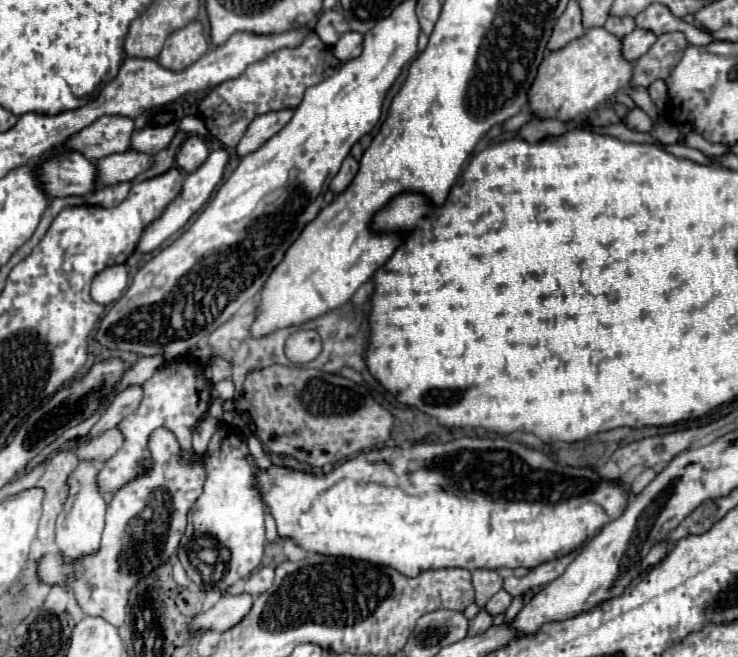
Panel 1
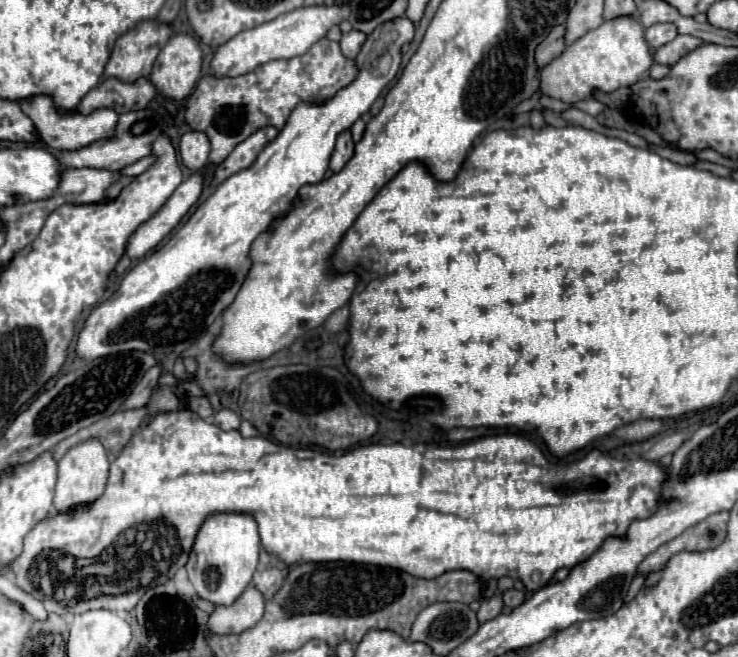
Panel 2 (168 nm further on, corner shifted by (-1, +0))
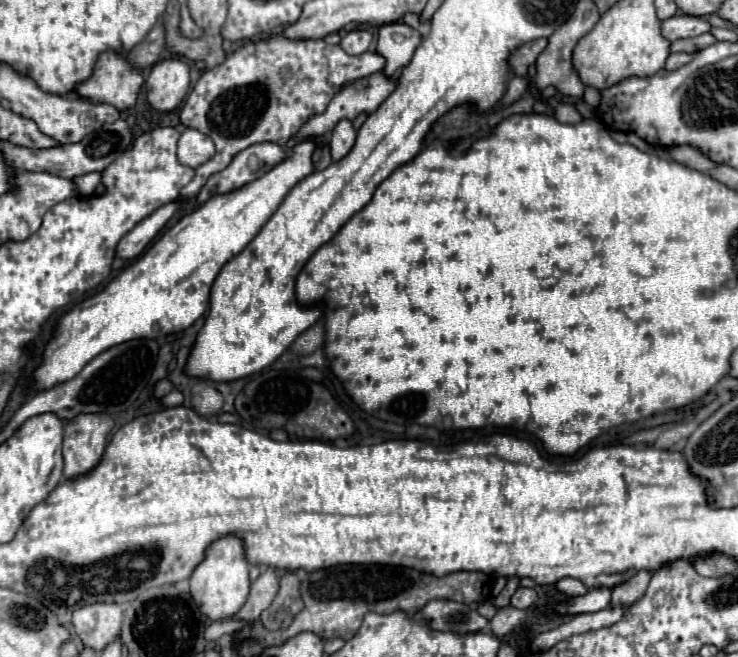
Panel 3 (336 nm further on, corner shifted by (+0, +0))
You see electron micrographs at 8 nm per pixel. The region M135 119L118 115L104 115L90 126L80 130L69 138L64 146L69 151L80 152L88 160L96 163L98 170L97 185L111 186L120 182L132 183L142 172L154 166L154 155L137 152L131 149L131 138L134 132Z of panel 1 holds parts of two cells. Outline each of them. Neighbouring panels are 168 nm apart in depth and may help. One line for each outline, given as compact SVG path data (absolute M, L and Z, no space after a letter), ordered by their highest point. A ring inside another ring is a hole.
M104 115L90 126L69 138L64 146L69 151L80 152L96 162L112 154L131 150L135 119L118 115Z
M131 149L101 158L95 163L98 170L97 185L111 186L120 182L132 183L139 174L154 166L154 155Z

